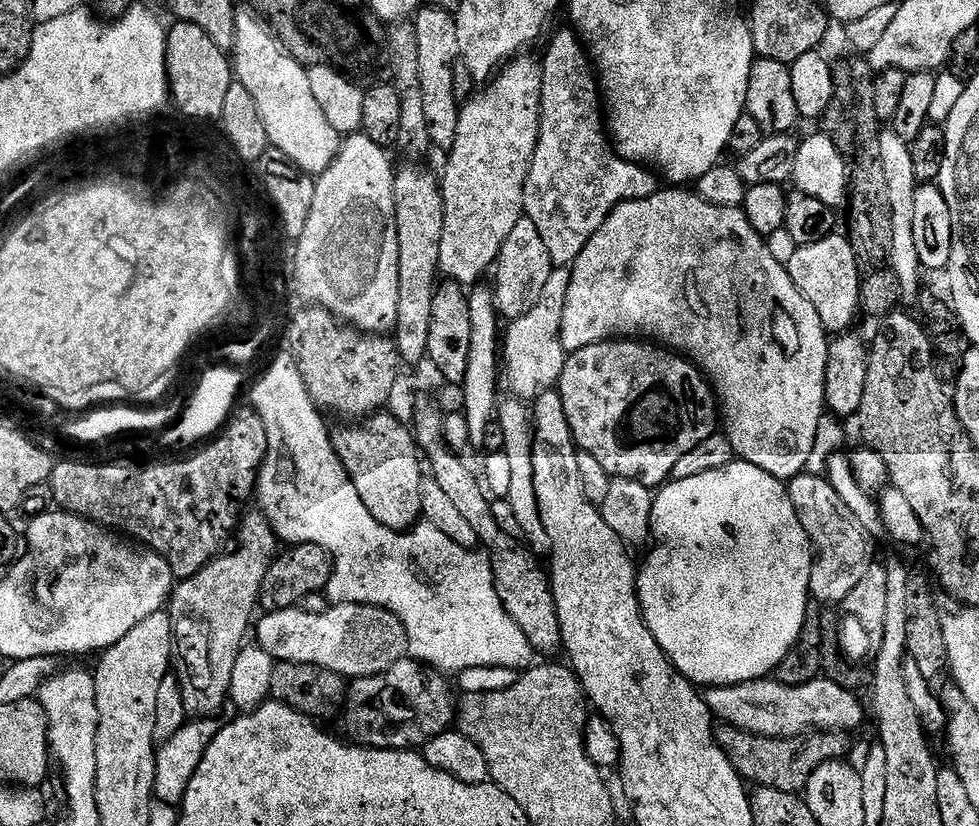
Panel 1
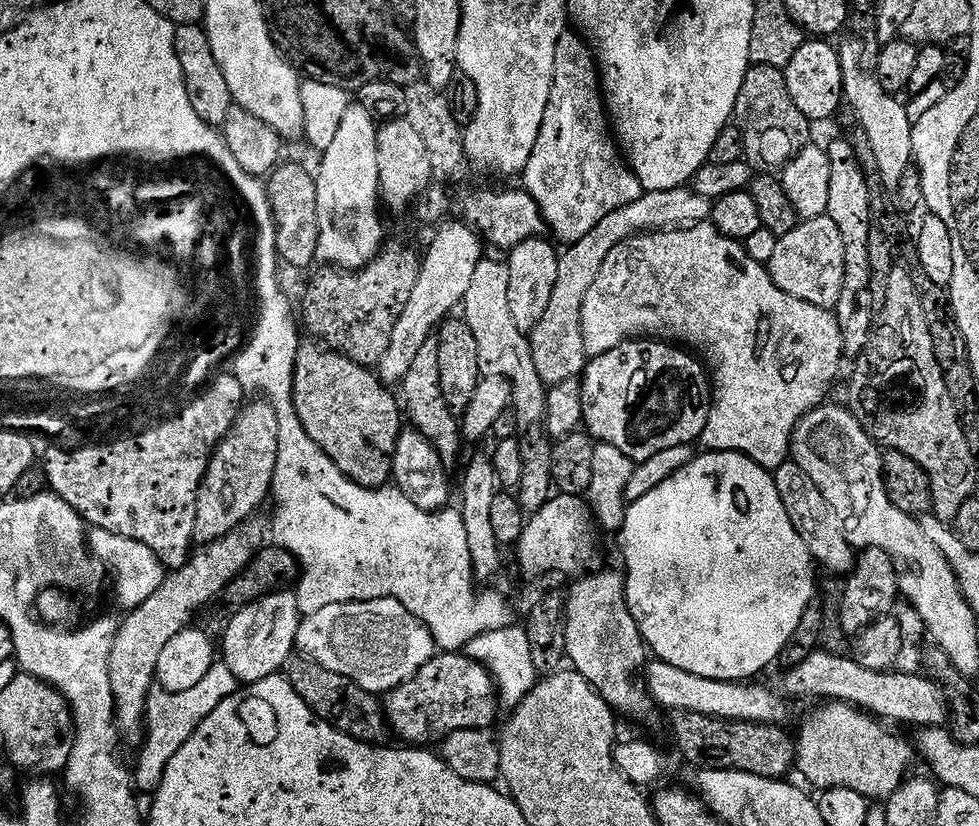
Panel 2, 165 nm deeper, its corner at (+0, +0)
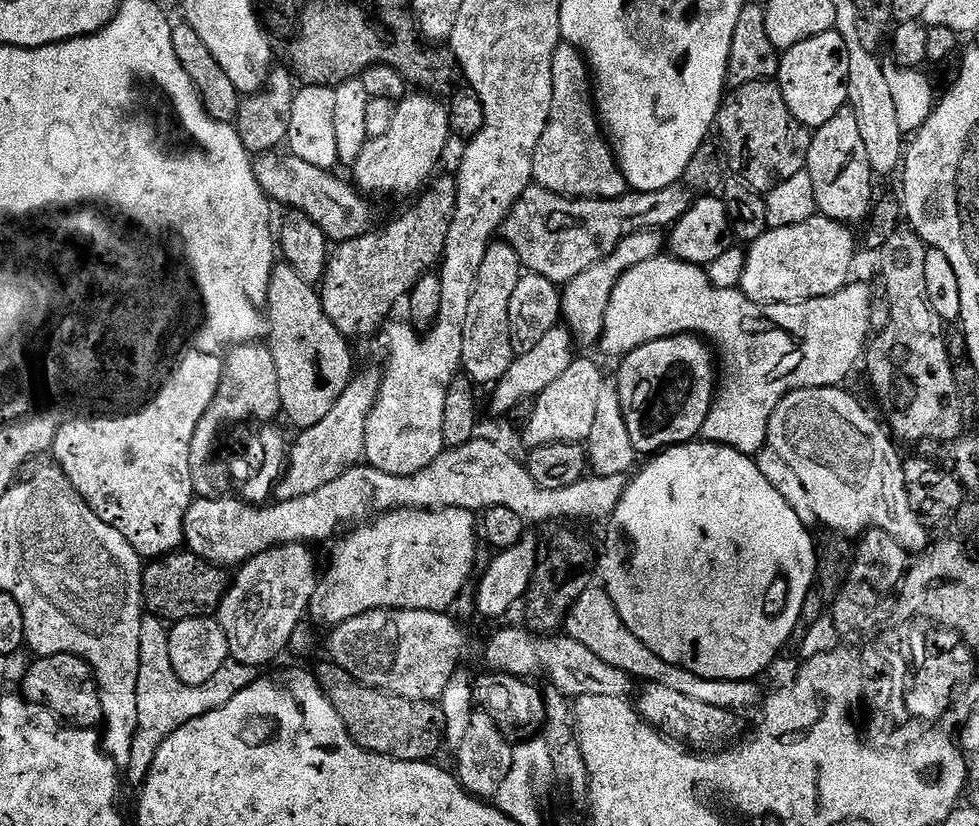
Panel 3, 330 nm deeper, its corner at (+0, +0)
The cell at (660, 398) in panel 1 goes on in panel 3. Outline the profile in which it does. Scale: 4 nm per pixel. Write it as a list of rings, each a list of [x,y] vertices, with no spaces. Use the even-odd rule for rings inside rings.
[[[685,334],[683,336],[671,336],[665,340],[655,340],[646,346],[635,348],[633,352],[627,353],[619,361],[619,364],[621,363],[620,373],[615,373],[615,385],[618,394],[622,398],[622,410],[626,418],[626,430],[630,430],[630,442],[634,442],[637,453],[644,454],[644,452],[648,452],[647,454],[655,454],[663,452],[664,449],[671,448],[677,444],[687,444],[695,441],[703,433],[704,423],[710,414],[710,406],[712,405],[714,395],[714,368],[712,372],[712,360],[714,361],[713,353],[710,351],[709,345],[701,337],[695,334]]]

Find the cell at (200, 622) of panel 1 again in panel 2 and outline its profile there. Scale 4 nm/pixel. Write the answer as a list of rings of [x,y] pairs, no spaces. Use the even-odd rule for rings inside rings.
[[[264,398],[257,404],[245,403],[240,410],[240,417],[234,422],[232,430],[226,434],[222,443],[216,446],[212,454],[212,461],[200,484],[200,493],[196,495],[196,517],[194,518],[193,541],[197,545],[213,544],[223,536],[237,531],[240,525],[247,524],[257,515],[256,508],[260,508],[269,499],[274,478],[274,466],[278,462],[278,421],[274,407]]]

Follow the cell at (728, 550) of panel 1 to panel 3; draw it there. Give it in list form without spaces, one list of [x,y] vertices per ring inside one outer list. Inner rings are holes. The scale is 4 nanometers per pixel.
[[[689,442],[666,448],[649,460],[652,461],[629,479],[627,490],[607,521],[608,541],[604,548],[608,553],[598,560],[599,567],[600,564],[604,567],[603,587],[607,588],[622,622],[626,622],[628,629],[666,662],[682,666],[702,678],[756,680],[763,668],[771,666],[780,648],[782,652],[787,645],[802,614],[802,606],[816,584],[816,540],[808,533],[811,532],[809,525],[802,523],[798,514],[790,510],[786,498],[782,498],[766,478],[762,478],[762,470],[758,470],[751,455],[718,444]]]

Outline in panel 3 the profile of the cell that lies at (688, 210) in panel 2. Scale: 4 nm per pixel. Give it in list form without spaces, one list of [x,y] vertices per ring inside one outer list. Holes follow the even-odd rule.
[[[641,228],[638,232],[632,232],[625,236],[624,241],[594,266],[588,270],[582,270],[578,278],[574,278],[569,284],[563,285],[560,294],[560,314],[563,323],[573,334],[575,343],[584,348],[599,345],[600,335],[604,329],[606,306],[610,306],[610,294],[614,294],[614,286],[626,270],[646,262],[650,258],[661,255],[666,248],[666,236],[663,231],[650,228]]]

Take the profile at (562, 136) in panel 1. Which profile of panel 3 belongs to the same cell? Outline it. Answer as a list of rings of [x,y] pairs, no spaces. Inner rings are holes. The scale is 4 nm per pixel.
[[[562,42],[554,50],[554,98],[546,130],[538,142],[538,150],[534,150],[533,181],[539,187],[557,192],[563,196],[571,196],[581,200],[609,200],[618,198],[629,191],[622,170],[616,165],[616,157],[600,127],[594,107],[594,81],[583,52],[579,52],[573,44]]]

